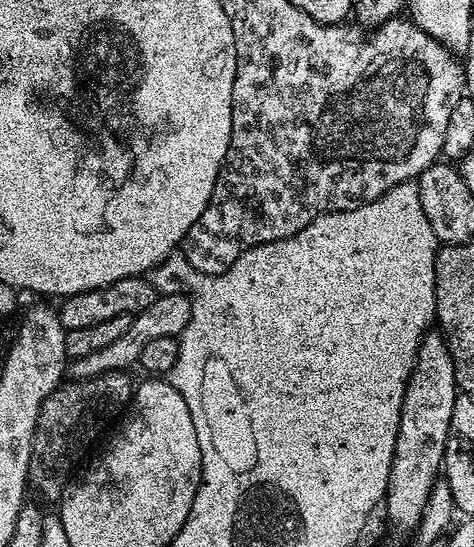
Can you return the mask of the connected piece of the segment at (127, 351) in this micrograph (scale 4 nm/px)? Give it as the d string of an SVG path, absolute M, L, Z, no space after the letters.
M164 293L159 295L152 303L152 307L148 307L144 311L133 314L130 318L130 326L128 331L124 331L124 335L120 335L120 339L106 347L102 347L98 351L92 351L91 354L83 357L75 357L69 362L68 373L71 378L81 379L84 377L98 377L101 373L113 373L115 371L129 370L129 365L132 366L140 359L140 351L144 351L144 343L149 343L152 339L164 339L165 337L178 337L184 327L188 327L188 319L190 318L190 298L184 293Z

